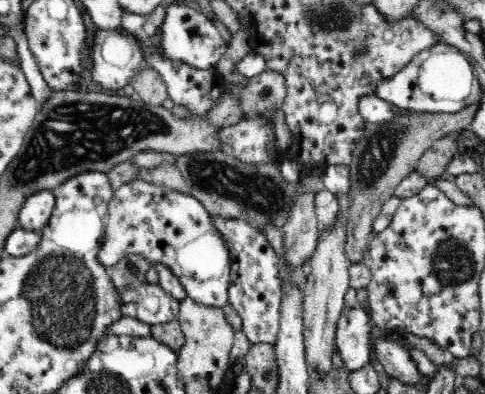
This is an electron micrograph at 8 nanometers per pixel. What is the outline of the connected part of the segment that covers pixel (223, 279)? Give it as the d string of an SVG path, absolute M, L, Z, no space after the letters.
M133 180L119 187L108 207L103 243L98 250L97 259L104 267L110 269L130 255L148 258L152 265L168 266L184 286L187 297L196 303L210 308L222 308L229 303L228 286L231 281L229 251L224 244L224 238L214 228L213 217L194 196L170 190L168 187L148 184L144 180Z

